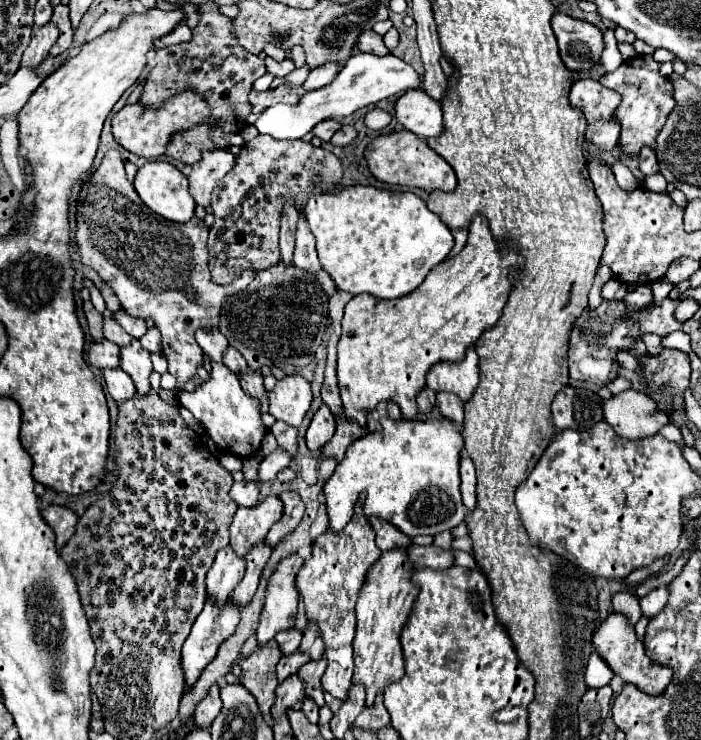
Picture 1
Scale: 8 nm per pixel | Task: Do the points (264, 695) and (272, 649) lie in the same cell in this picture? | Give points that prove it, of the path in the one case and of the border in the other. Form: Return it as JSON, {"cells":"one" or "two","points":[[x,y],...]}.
{"cells":"one","points":[[261,671]]}

